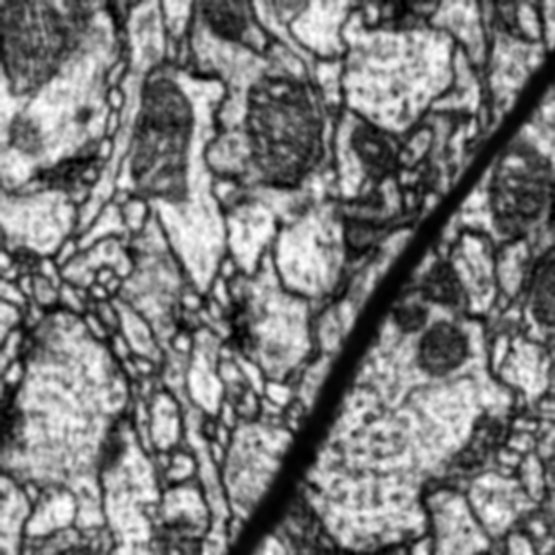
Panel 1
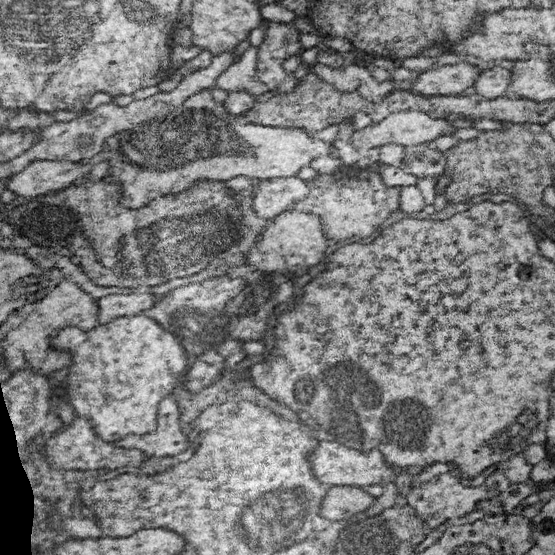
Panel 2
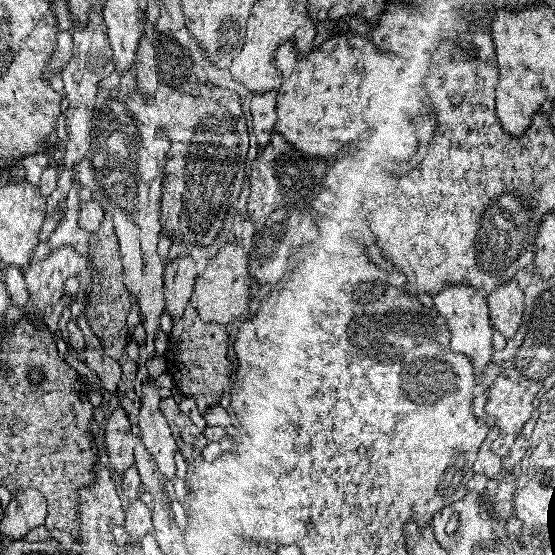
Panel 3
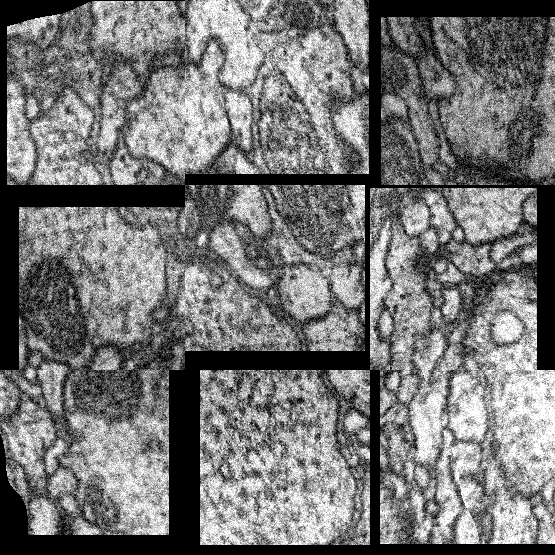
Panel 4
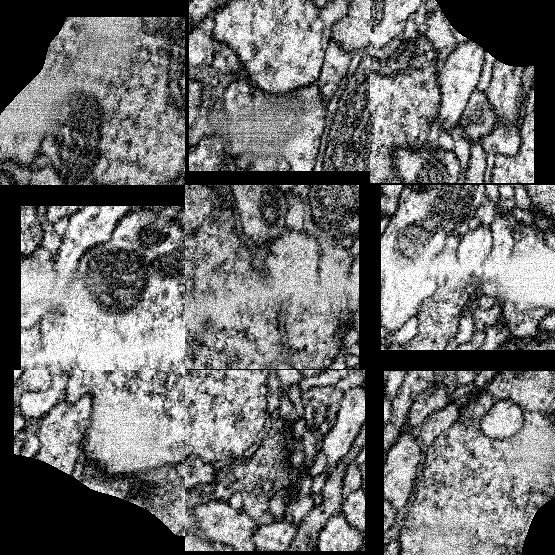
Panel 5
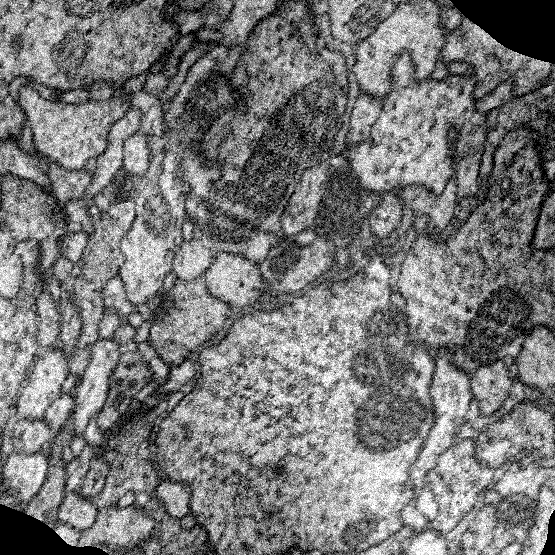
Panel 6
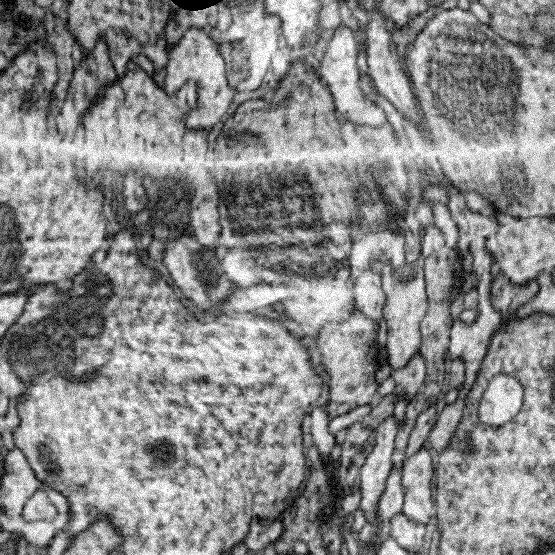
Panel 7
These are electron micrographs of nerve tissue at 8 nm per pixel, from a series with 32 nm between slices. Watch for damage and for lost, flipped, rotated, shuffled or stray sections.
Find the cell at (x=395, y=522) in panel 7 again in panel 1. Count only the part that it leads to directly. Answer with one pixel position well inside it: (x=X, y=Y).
(x=182, y=467)

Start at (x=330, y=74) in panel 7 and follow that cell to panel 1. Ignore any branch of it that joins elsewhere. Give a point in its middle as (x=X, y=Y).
(x=176, y=2)

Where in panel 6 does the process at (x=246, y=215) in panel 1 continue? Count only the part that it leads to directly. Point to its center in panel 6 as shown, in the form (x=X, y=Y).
(x=193, y=258)

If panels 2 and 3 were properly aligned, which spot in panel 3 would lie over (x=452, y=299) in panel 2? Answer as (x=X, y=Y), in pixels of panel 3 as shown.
(x=316, y=448)

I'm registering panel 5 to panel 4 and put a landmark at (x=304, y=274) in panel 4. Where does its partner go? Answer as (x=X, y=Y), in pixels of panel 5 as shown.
(x=301, y=237)

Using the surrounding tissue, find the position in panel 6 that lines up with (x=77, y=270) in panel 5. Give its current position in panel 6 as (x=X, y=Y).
(x=427, y=434)

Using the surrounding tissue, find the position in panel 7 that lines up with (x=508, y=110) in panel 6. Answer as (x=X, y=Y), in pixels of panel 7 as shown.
(x=67, y=33)

